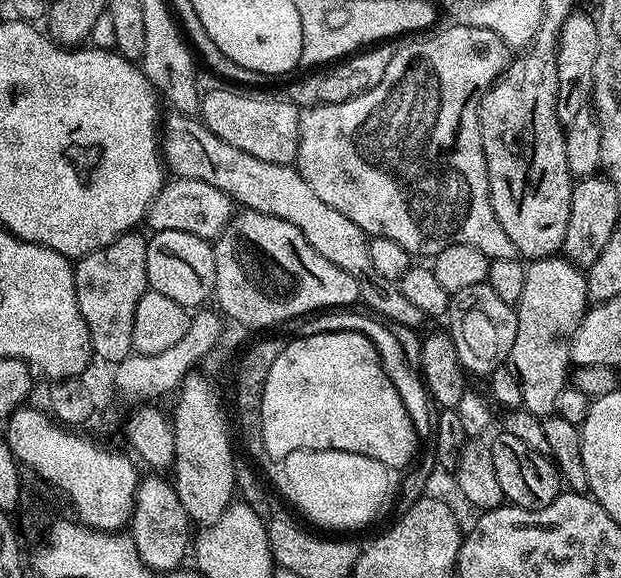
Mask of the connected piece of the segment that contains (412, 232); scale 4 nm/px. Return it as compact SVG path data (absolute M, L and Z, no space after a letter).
M447 24L439 33L431 32L429 35L418 35L407 45L398 45L392 55L392 63L384 71L384 79L376 83L368 91L348 99L344 103L332 103L321 105L311 109L303 109L300 113L300 143L298 144L298 159L296 168L299 175L328 203L328 207L336 207L340 215L352 219L356 227L360 227L370 237L387 237L395 243L400 243L404 251L408 251L418 259L432 259L444 247L449 245L471 245L491 261L496 259L512 259L518 257L516 247L508 235L504 235L504 227L496 219L490 202L490 188L488 187L488 171L486 170L486 148L482 145L482 128L478 122L478 108L482 102L482 96L489 91L491 85L501 77L507 65L512 60L512 53L508 46L502 42L496 31L488 31L484 27L460 26Z

